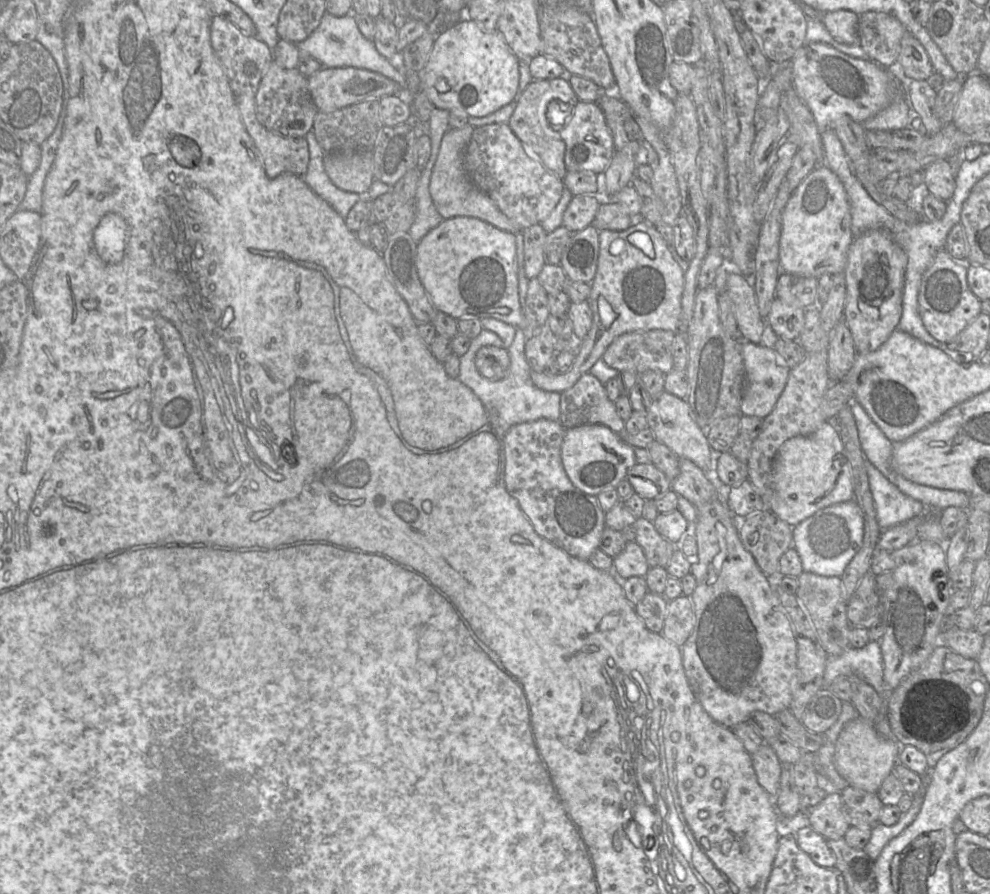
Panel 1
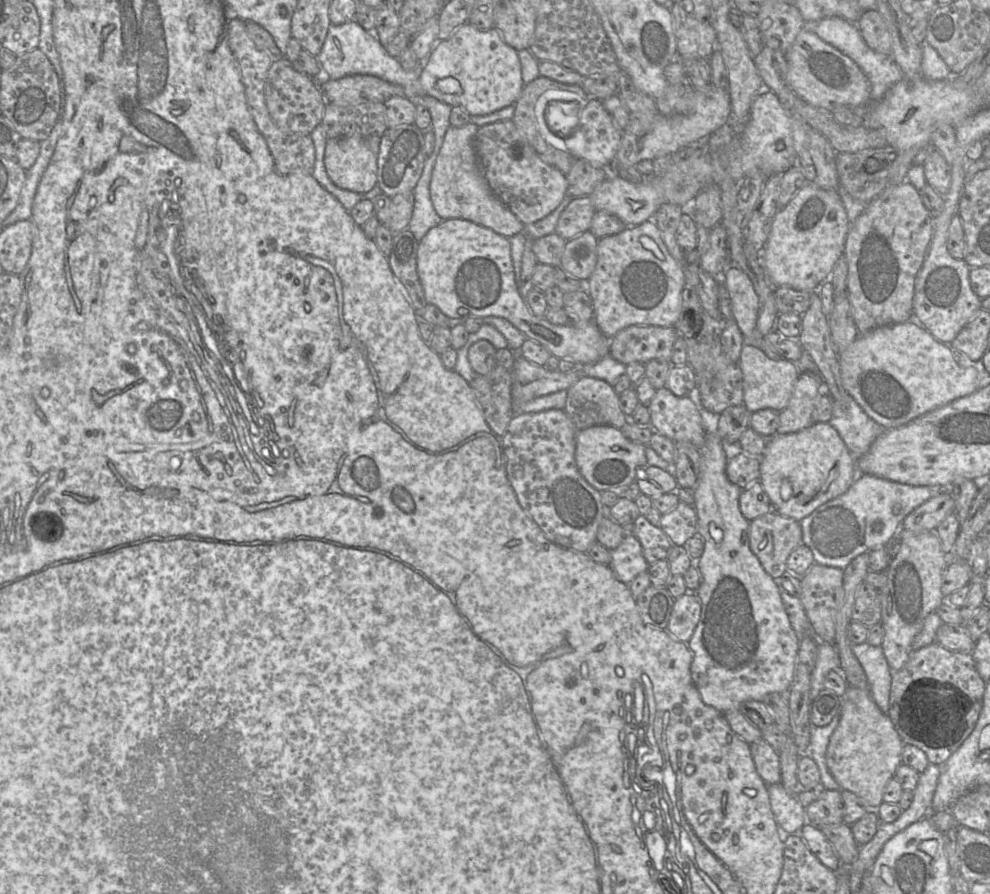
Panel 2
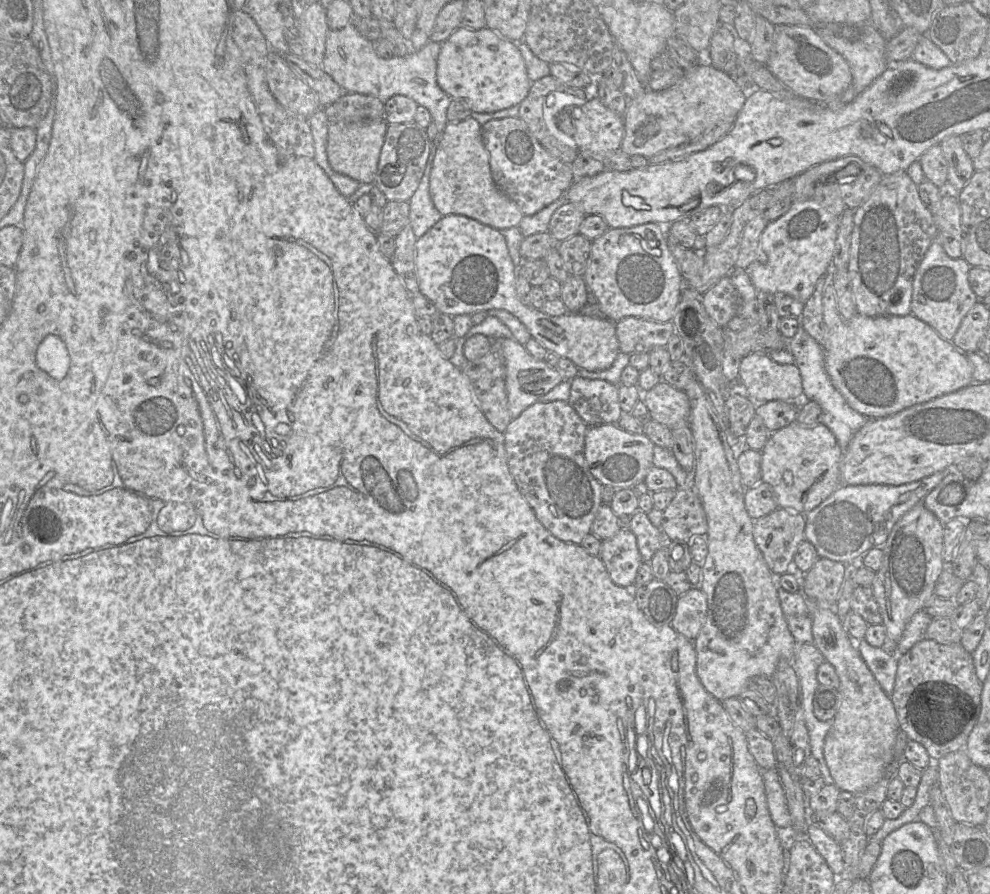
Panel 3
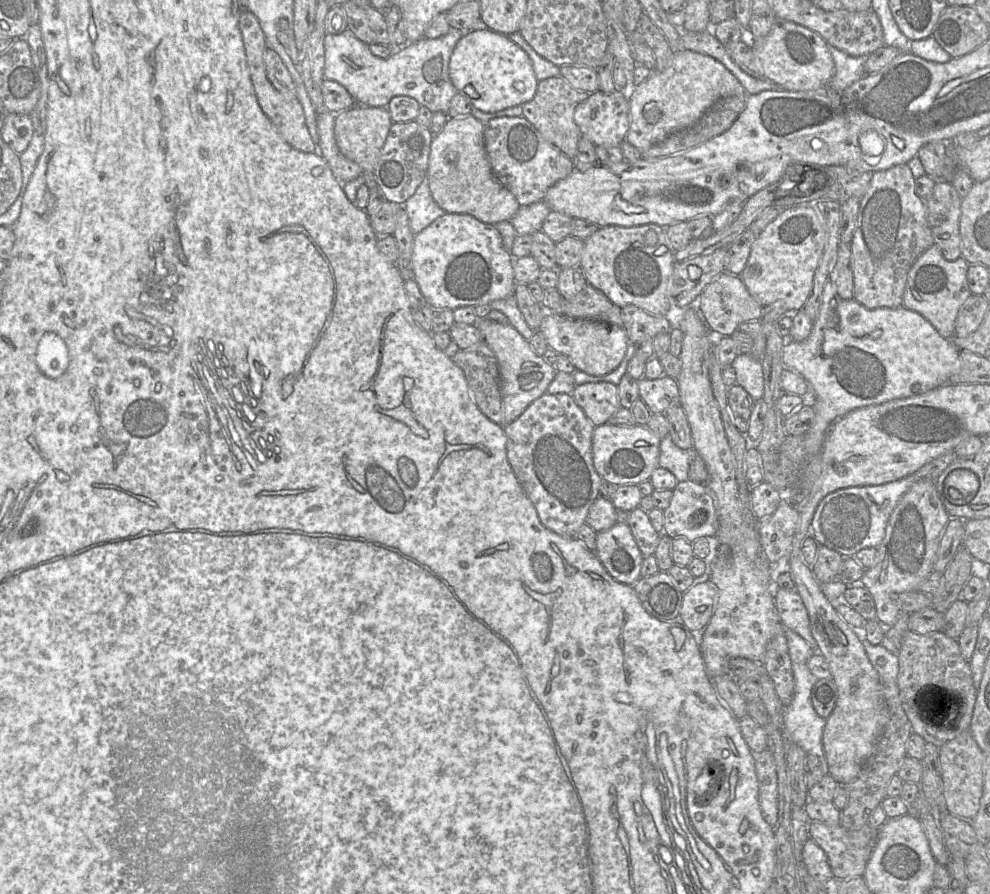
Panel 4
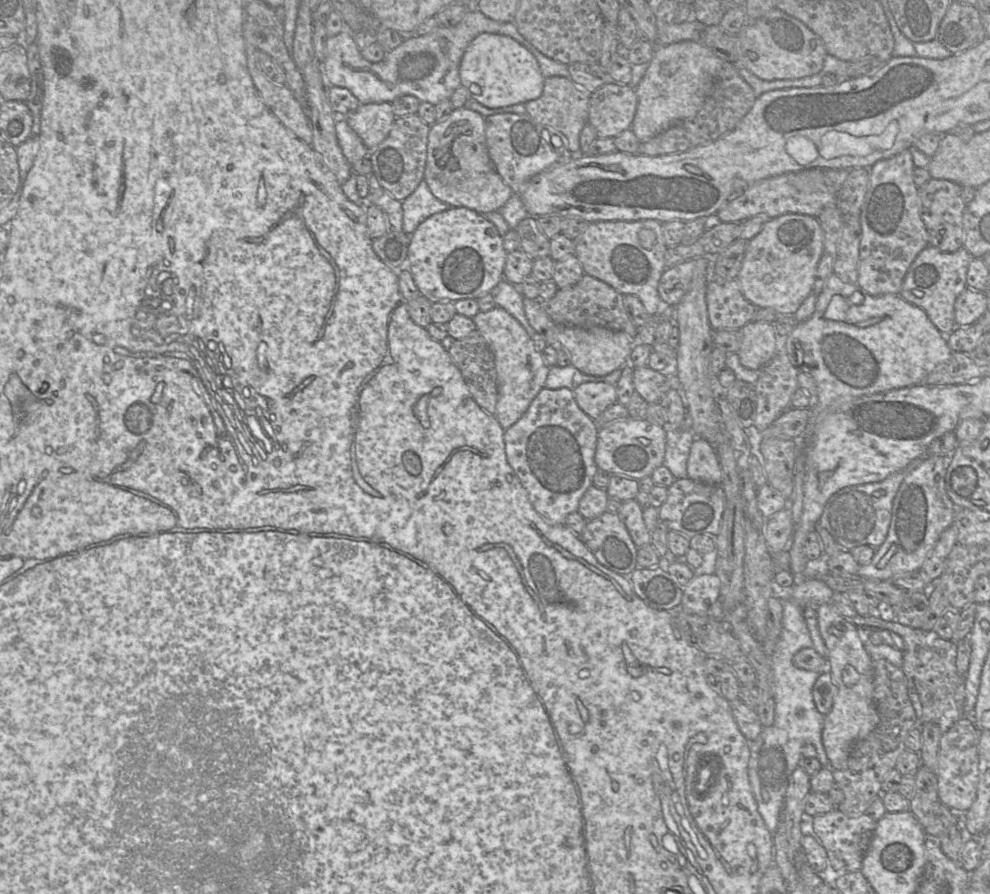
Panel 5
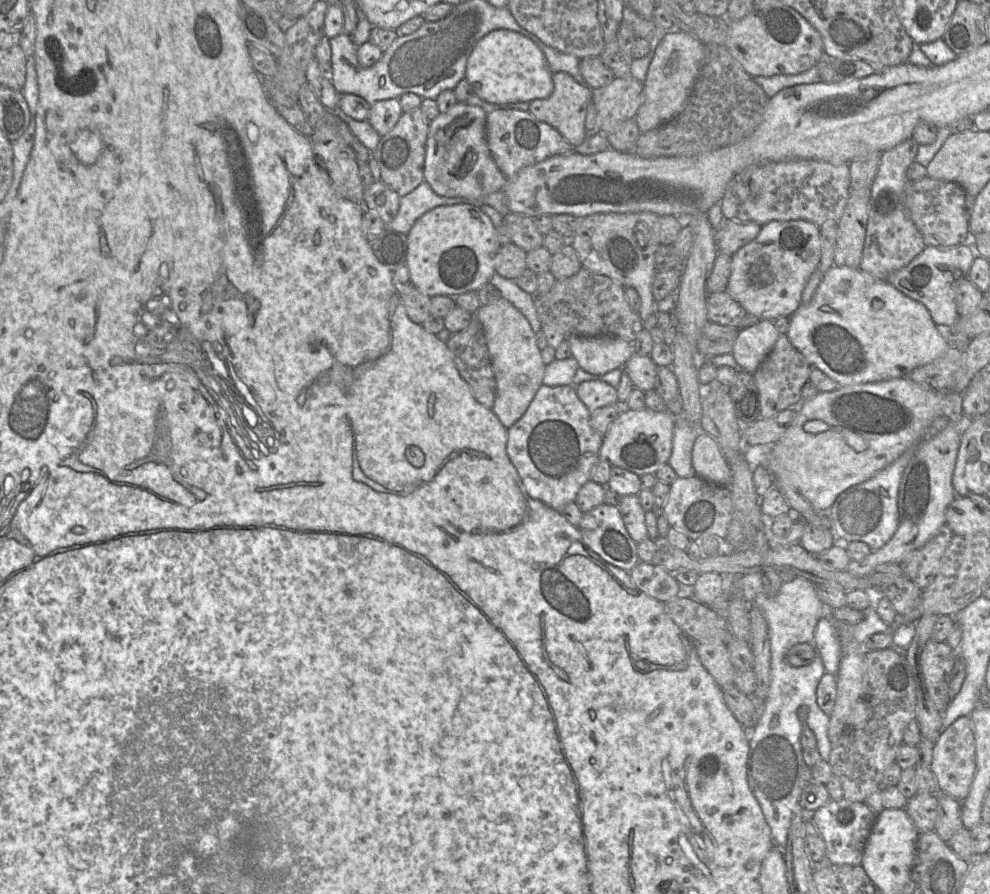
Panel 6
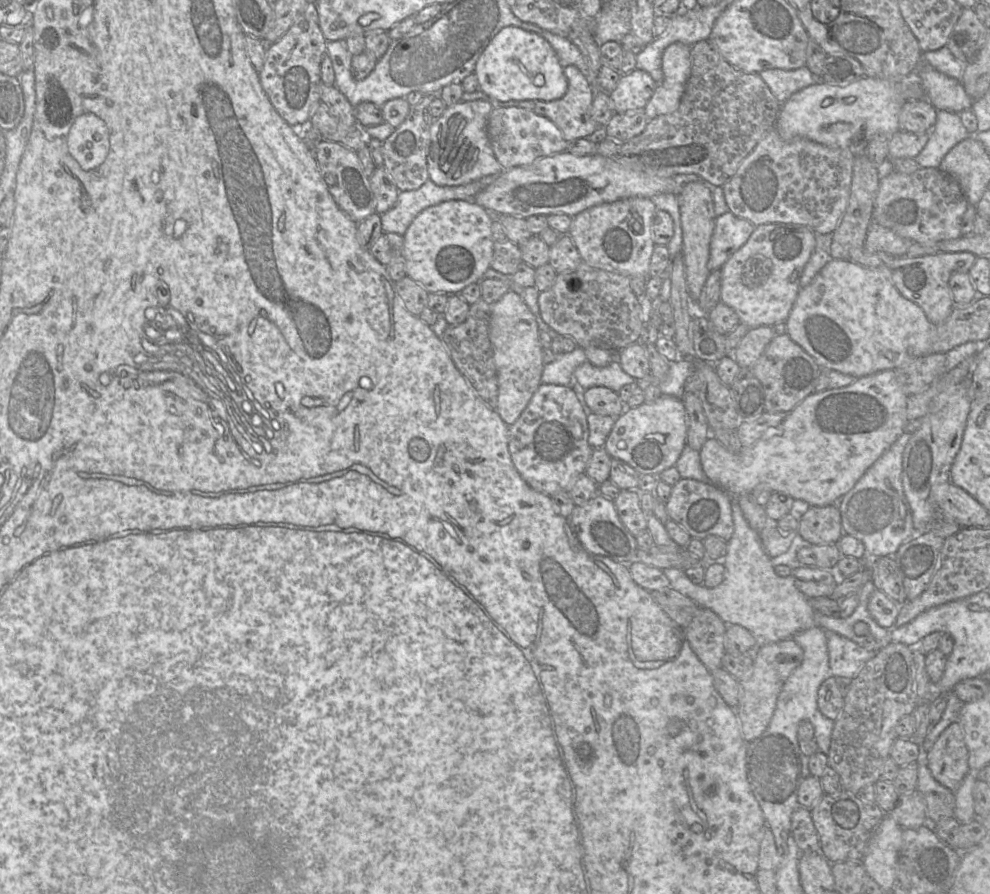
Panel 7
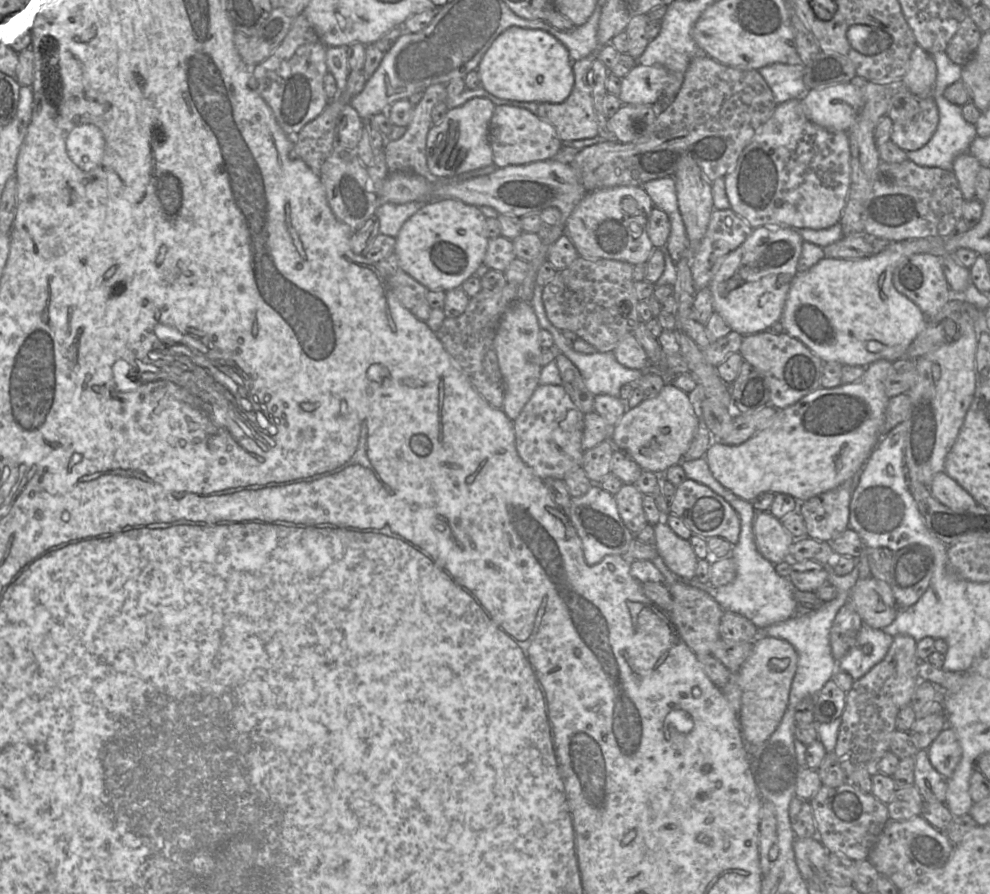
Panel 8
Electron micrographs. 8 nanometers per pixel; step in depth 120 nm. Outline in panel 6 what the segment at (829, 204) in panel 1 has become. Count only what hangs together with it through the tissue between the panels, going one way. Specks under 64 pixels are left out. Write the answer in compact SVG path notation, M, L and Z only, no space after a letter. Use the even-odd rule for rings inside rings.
M772 220L761 226L757 237L731 257L731 274L726 287L746 311L760 320L790 317L801 305L803 289L817 269L821 255L820 229L807 220Z

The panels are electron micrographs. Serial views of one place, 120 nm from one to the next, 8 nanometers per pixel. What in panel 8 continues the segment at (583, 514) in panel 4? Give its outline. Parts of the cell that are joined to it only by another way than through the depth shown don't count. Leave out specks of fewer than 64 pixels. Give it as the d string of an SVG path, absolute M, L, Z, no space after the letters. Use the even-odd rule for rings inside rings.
M538 385L534 390L513 424L516 450L538 477L563 480L572 469L582 467L584 415L563 385Z

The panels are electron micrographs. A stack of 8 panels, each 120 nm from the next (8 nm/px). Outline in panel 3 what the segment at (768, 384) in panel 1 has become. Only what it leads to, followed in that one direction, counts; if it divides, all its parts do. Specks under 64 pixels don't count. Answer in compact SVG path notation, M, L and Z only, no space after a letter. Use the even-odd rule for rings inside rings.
M751 352L741 359L738 383L755 404L803 399L802 379L795 363L778 364L765 353Z

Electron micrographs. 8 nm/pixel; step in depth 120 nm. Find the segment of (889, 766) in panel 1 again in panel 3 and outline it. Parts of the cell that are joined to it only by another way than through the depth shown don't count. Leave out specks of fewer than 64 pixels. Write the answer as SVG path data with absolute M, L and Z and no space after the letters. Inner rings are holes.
M806 599L806 605L812 618L813 644L825 660L834 667L840 680L838 691L841 696L841 703L833 718L832 727L825 738L824 759L834 784L841 791L859 794L876 784L887 767L894 761L894 747L900 730L899 722L891 697L884 692L869 670L857 649L856 642L843 627L835 609L820 608L813 599Z

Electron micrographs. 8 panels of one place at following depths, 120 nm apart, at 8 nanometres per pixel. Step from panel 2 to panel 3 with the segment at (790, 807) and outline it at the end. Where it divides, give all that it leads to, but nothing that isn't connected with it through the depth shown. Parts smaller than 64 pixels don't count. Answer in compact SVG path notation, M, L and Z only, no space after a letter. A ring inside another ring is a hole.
M776 769L762 771L768 810L777 828L791 827L792 819L784 794L784 789Z

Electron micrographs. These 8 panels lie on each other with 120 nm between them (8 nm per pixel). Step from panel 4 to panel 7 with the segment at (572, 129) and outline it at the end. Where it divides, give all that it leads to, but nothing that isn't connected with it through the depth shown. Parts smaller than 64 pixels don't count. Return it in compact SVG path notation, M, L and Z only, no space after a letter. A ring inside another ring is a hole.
M574 65L564 69L568 88L565 95L552 101L535 101L534 112L547 117L562 132L567 142L592 135L599 126L591 118L595 89Z

